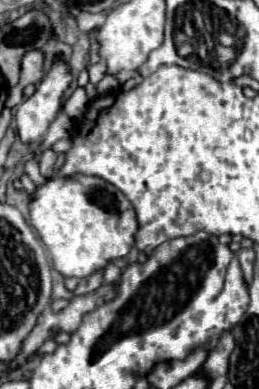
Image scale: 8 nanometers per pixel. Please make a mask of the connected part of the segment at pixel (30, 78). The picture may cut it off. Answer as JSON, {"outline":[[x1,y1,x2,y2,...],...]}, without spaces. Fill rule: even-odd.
{"outline":[[30,51,22,59,22,73,20,83,22,85,34,85,40,83,44,77,44,53,42,51]]}

